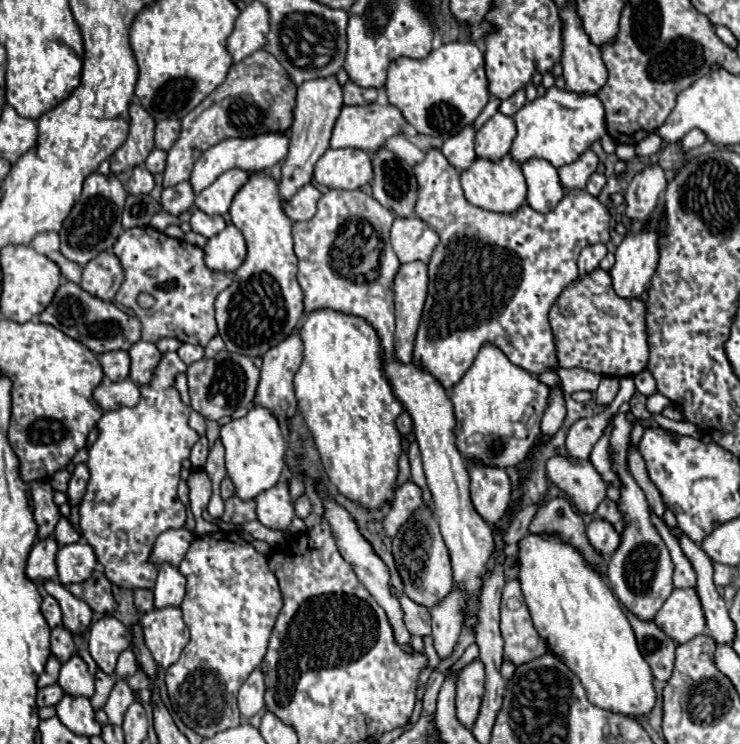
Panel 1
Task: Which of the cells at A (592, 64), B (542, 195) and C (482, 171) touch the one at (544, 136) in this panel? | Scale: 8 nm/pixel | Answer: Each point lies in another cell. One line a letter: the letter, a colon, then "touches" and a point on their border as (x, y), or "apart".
A: touches (580, 94)
B: touches (541, 158)
C: touches (514, 160)

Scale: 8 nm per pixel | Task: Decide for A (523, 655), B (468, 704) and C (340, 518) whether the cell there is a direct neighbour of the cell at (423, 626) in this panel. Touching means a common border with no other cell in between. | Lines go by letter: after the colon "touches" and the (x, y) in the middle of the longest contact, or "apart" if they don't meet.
A: apart
B: apart
C: touches (402, 615)

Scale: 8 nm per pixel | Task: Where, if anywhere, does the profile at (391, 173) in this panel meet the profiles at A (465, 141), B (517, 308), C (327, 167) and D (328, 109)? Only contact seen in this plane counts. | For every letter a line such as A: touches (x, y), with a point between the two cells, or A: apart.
A: apart
B: touches (416, 190)
C: touches (372, 170)
D: apart

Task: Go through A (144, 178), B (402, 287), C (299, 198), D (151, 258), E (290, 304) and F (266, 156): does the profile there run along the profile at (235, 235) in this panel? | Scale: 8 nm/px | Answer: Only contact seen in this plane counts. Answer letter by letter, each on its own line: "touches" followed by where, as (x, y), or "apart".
A: apart
B: apart
C: apart
D: touches (211, 268)
E: touches (244, 242)
F: apart

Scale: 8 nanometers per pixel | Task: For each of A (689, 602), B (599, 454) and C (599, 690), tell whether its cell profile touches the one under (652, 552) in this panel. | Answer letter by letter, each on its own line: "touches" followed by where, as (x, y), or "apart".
A: touches (662, 604)
B: touches (610, 459)
C: touches (613, 593)

